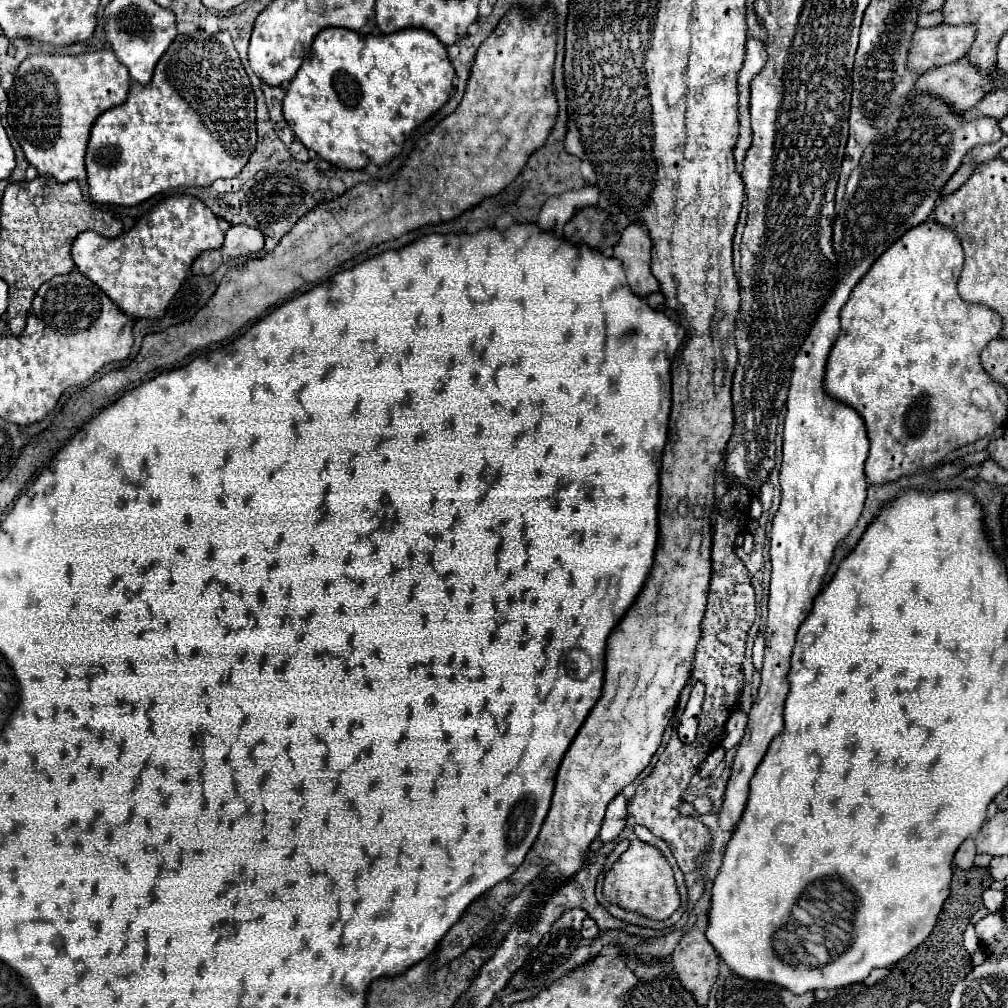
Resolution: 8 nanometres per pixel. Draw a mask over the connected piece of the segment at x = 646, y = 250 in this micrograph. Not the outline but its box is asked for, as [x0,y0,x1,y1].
[612,224,660,296]

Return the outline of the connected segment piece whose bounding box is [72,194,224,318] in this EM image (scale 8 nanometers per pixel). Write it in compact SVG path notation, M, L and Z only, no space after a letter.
M172 196L164 202L156 204L150 212L142 215L136 226L122 236L104 238L96 232L80 232L72 244L72 258L82 276L92 280L96 286L106 292L108 298L114 300L128 316L134 318L162 318L172 296L178 292L180 284L184 282L192 260L206 250L216 250L224 242L224 232L218 226L216 214L196 196Z

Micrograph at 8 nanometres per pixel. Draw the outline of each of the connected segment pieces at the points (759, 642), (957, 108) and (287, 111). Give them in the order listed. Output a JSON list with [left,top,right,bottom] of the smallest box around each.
[[754,630,766,670],[914,60,996,114],[284,28,456,170]]

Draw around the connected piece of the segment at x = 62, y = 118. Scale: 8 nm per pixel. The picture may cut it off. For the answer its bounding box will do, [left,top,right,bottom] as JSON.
[8,48,128,182]

